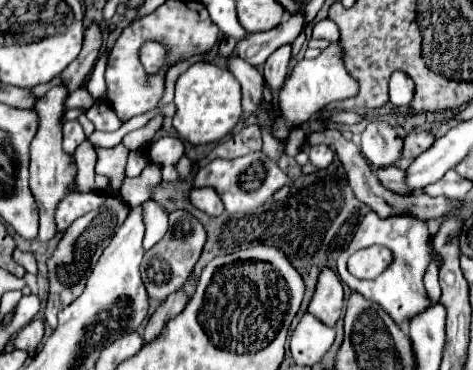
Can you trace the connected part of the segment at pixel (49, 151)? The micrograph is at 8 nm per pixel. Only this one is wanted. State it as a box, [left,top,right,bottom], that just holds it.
[29,84,77,242]

